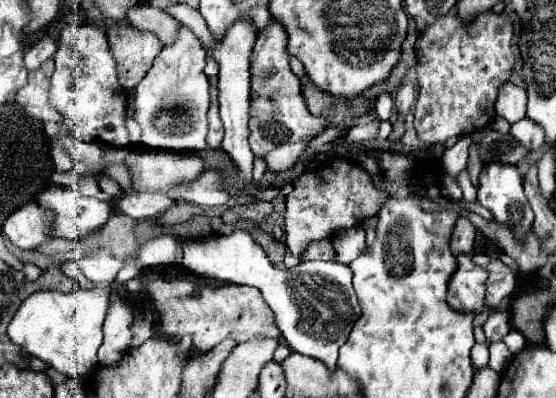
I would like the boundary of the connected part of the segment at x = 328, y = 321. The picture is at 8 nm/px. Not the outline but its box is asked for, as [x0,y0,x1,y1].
[183,231,361,369]

